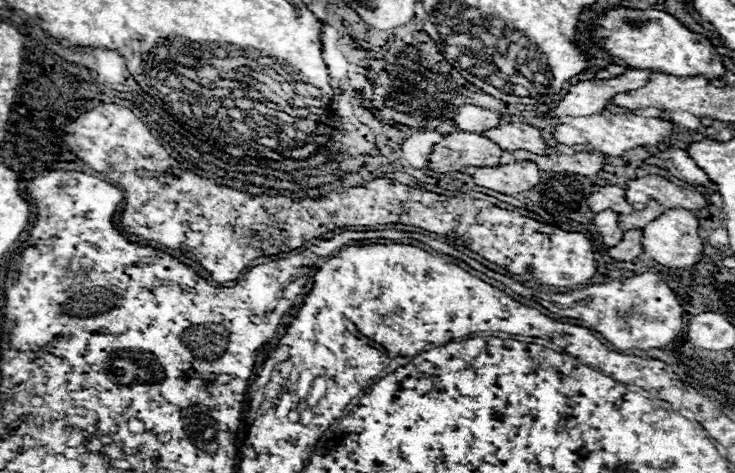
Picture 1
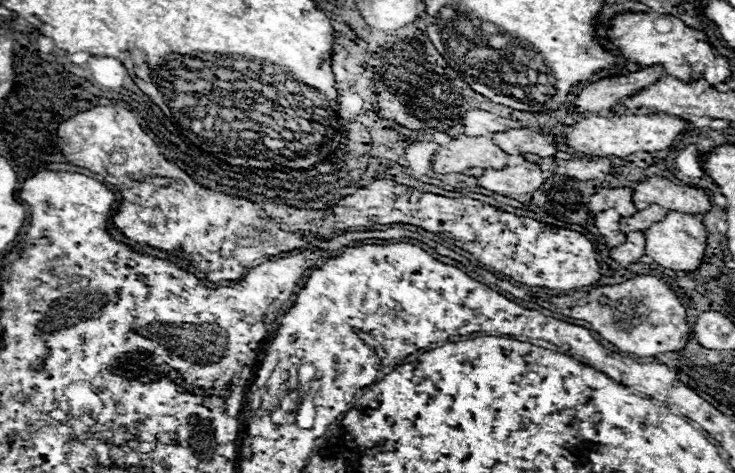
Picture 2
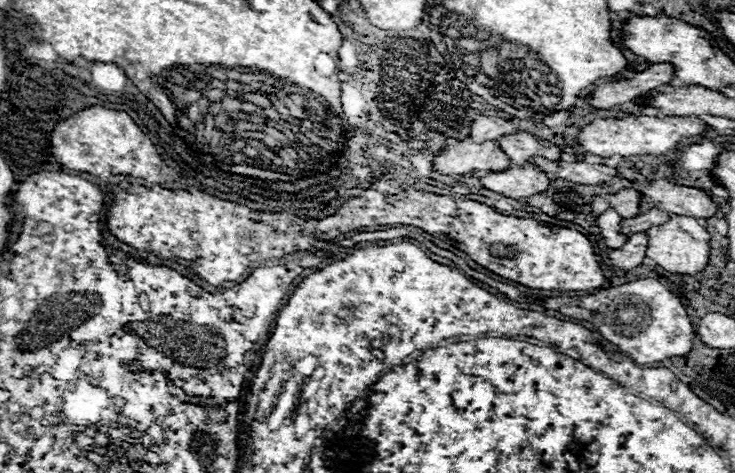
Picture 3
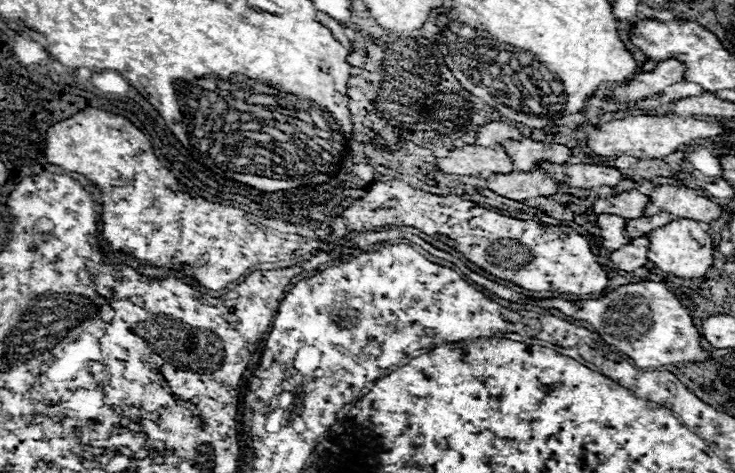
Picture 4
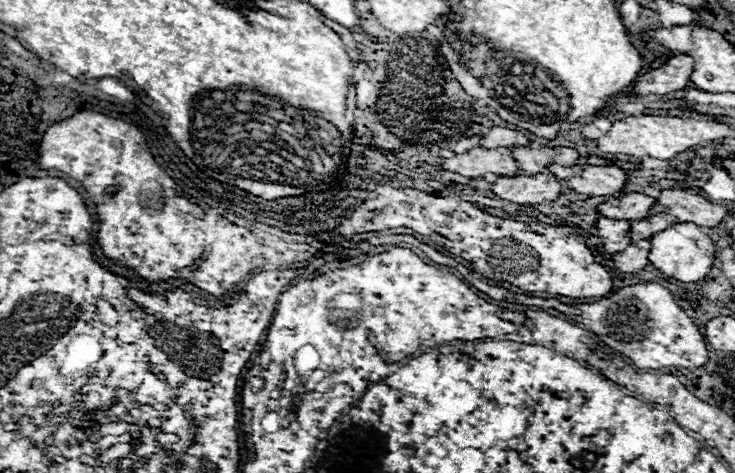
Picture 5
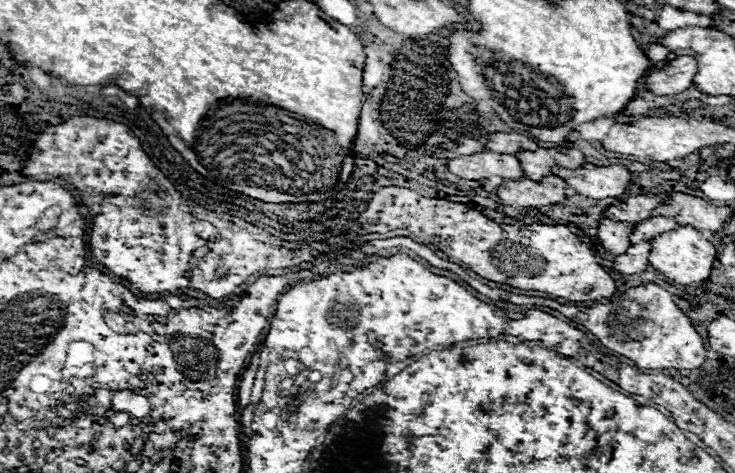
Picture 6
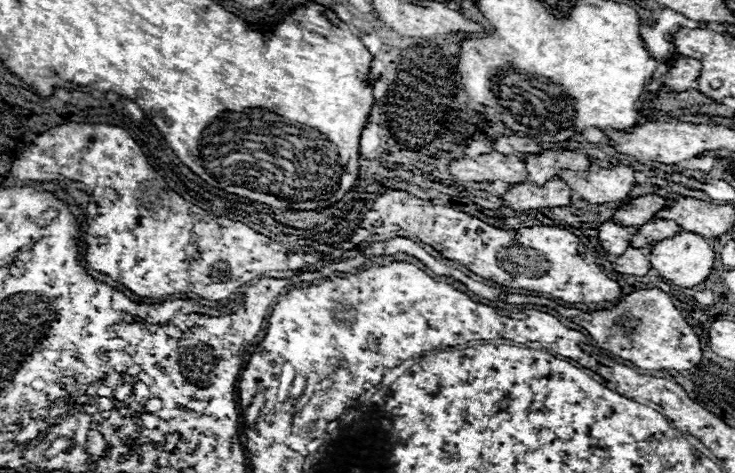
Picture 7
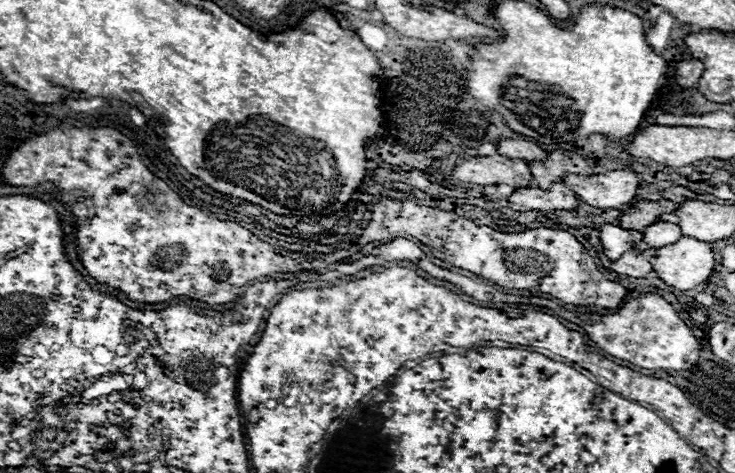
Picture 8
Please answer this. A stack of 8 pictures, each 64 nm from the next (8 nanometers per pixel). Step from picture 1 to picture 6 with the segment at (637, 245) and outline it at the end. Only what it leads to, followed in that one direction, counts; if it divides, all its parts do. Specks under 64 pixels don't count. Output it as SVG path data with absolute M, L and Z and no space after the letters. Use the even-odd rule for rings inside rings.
M650 242L634 244L626 250L626 254L614 258L614 270L622 274L640 274L650 266L648 254L650 254Z

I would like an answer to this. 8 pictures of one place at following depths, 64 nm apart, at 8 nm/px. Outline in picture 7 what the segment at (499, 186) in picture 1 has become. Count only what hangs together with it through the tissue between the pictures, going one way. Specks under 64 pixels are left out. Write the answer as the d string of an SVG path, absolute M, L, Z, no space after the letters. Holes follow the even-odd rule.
M554 178L546 182L546 186L534 186L530 182L510 186L504 194L504 206L512 210L540 210L540 208L564 208L572 202L572 190L564 180Z

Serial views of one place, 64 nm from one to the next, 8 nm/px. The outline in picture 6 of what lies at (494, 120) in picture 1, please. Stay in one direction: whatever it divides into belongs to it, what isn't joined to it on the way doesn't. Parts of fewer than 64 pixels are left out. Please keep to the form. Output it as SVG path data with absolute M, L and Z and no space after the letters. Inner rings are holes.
M494 132L490 134L488 142L486 142L486 150L494 150L494 152L502 152L502 154L516 154L520 150L536 150L538 144L534 140L530 140L528 136L522 134L506 134L506 132Z

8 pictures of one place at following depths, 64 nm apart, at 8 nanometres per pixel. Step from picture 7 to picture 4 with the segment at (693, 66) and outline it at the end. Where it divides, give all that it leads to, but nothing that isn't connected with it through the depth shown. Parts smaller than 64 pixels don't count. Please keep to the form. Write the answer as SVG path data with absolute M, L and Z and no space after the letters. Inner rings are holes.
M676 58L660 62L654 70L636 74L630 82L614 88L612 98L616 102L634 102L640 98L648 98L650 94L662 94L668 86L684 80L684 64Z

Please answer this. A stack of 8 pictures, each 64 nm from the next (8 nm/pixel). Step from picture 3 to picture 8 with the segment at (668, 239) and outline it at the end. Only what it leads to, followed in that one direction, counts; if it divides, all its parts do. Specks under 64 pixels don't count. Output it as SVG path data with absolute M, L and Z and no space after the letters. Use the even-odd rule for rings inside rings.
M680 238L676 244L656 250L652 268L658 278L676 290L694 290L706 282L714 270L714 252L706 242Z

